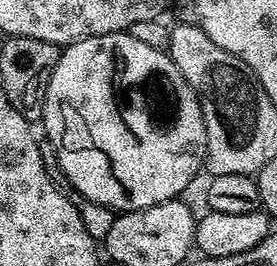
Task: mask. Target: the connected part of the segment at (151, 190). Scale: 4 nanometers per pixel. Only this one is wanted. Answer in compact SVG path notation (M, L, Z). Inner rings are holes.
M127 30L110 32L109 35L88 36L78 40L76 43L69 43L60 52L58 65L54 65L54 73L50 73L50 85L46 85L46 101L44 102L44 117L42 120L43 134L54 145L54 153L58 157L58 165L62 165L62 173L90 201L94 201L103 207L109 207L112 211L123 213L125 211L137 211L146 209L150 205L158 205L162 201L183 196L184 190L192 183L192 178L205 166L204 154L206 145L206 125L202 121L202 109L198 105L198 97L186 85L182 73L174 65L167 50L159 51L150 49L150 45L138 41Z

